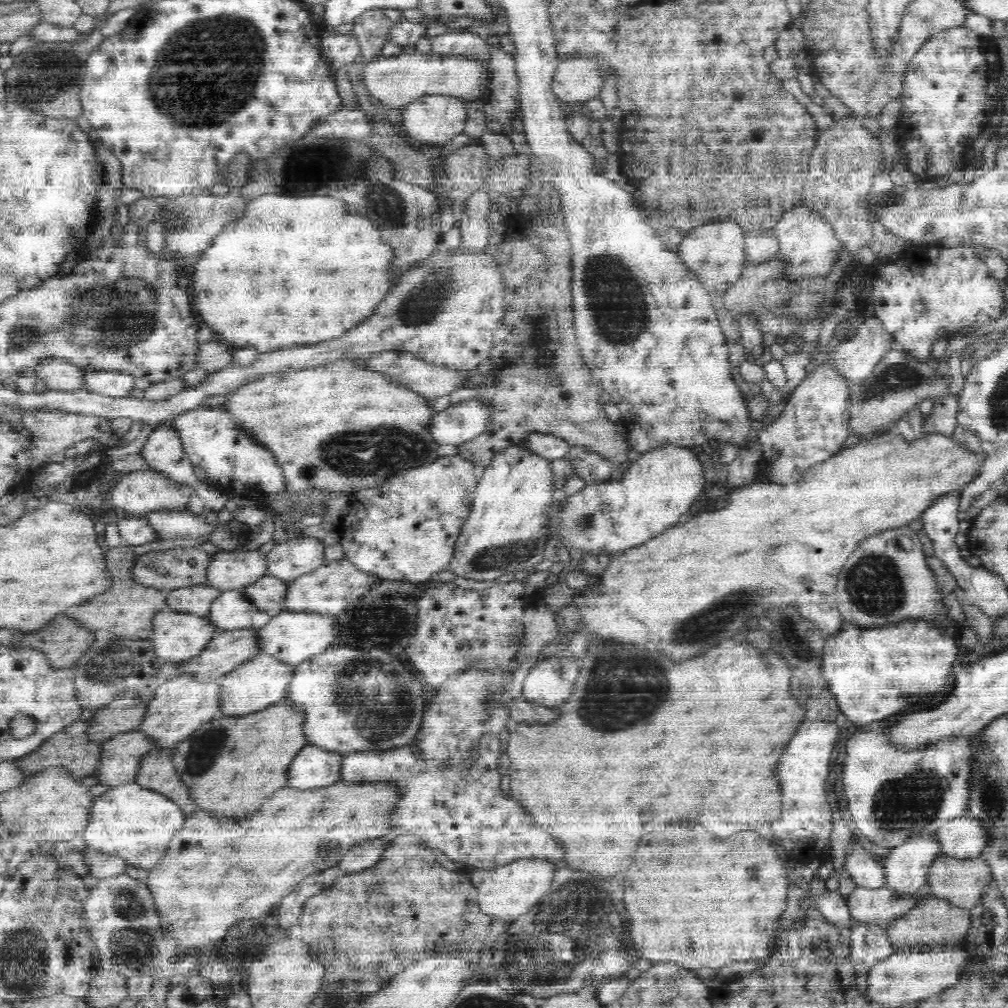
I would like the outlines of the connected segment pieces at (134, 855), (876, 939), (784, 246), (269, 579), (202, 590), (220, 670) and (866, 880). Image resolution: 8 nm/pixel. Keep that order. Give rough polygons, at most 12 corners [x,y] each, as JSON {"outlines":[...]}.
{"outlines":[[[136,782],[97,797],[91,850],[154,868],[186,814]],[[888,927],[851,928],[849,946],[859,991],[868,1003],[870,969],[898,953]],[[804,204],[772,228],[791,278],[824,282],[842,241]],[[266,574],[244,589],[274,617],[285,610],[290,580]],[[171,589],[168,610],[209,616],[221,589]],[[261,628],[220,631],[182,673],[217,680],[263,652]],[[861,847],[847,856],[844,869],[860,887],[886,884],[882,861]]]}

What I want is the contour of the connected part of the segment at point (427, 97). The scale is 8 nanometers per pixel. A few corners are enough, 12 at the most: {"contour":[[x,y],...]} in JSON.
{"contour":[[423,93],[402,111],[403,130],[443,145],[464,132],[469,100]]}

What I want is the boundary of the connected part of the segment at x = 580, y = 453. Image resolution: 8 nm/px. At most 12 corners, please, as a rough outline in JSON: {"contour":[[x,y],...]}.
{"contour":[[580,447],[566,459],[577,477],[588,485],[614,477],[606,460]]}

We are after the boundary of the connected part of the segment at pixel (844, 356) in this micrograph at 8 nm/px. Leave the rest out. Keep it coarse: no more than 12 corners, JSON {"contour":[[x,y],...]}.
{"contour":[[868,317],[836,352],[836,369],[857,383],[894,348],[879,318]]}

